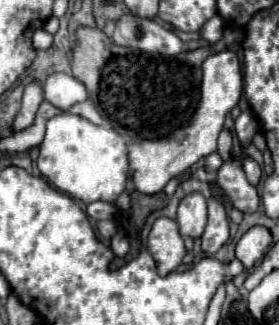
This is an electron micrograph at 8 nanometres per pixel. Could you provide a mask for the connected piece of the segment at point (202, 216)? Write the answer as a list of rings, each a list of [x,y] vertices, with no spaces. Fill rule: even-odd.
[[[200,193],[186,195],[180,201],[176,223],[182,237],[198,239],[206,227],[206,199]]]

